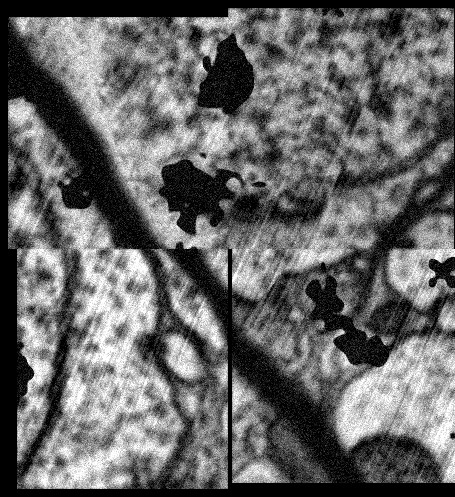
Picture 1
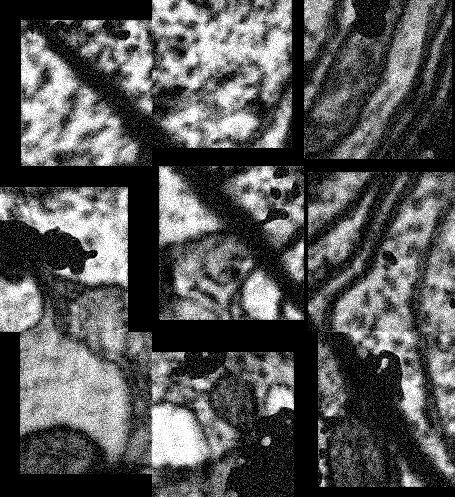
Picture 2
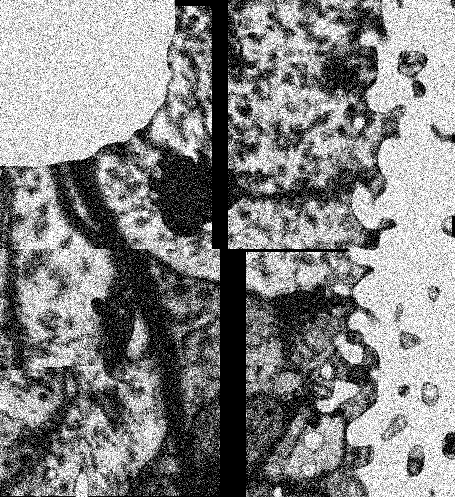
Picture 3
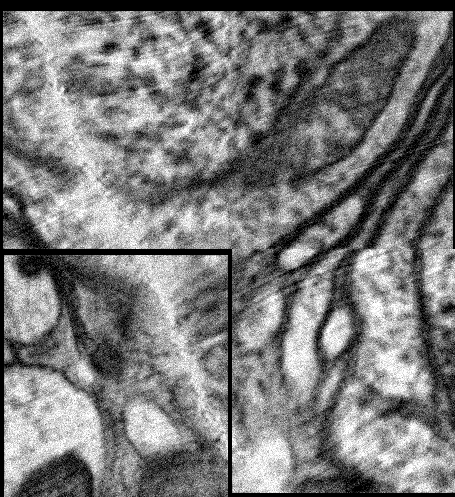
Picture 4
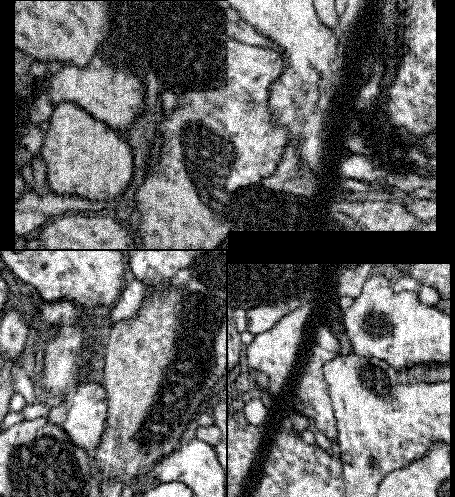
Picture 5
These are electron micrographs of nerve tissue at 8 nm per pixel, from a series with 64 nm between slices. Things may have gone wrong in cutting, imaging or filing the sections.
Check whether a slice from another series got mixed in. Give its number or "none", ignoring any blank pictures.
5

